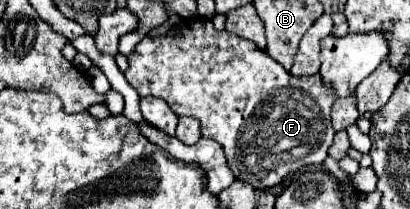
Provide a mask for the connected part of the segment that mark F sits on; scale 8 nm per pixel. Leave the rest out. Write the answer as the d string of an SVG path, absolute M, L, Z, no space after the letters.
M203 17L187 19L159 37L143 37L133 55L129 55L125 77L141 97L155 95L167 101L175 115L197 117L201 121L201 135L215 139L227 151L227 161L235 177L251 183L255 189L273 187L285 175L305 165L321 165L333 143L331 107L337 97L331 83L323 83L319 73L309 77L291 75L253 41L225 29L217 31Z

